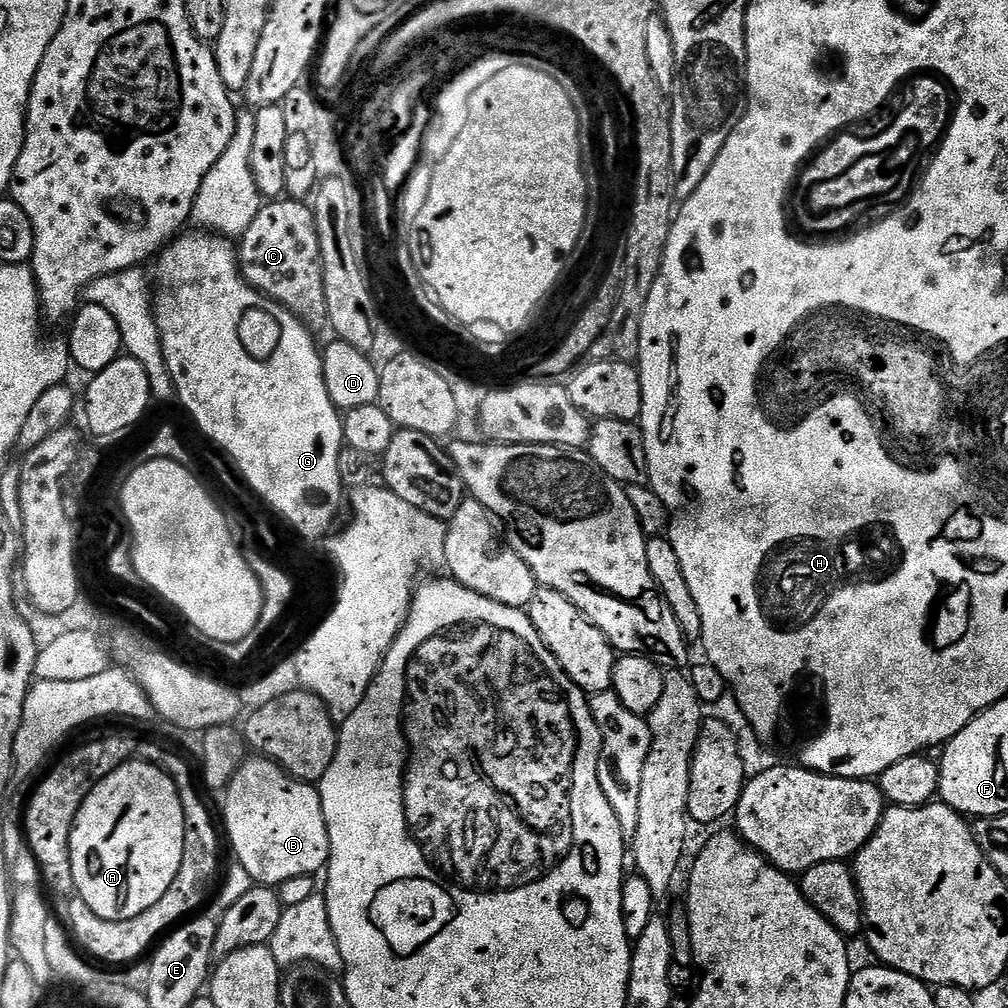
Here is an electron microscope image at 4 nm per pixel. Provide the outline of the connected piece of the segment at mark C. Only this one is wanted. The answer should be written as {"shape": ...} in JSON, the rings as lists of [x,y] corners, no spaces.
{"shape":[[[276,198],[265,203],[258,210],[258,218],[246,226],[246,230],[238,238],[238,259],[240,273],[252,288],[256,288],[262,295],[269,296],[274,302],[290,310],[309,329],[325,327],[328,324],[326,310],[326,286],[324,285],[324,271],[322,270],[322,250],[318,246],[318,230],[316,216],[311,207],[300,198]]]}

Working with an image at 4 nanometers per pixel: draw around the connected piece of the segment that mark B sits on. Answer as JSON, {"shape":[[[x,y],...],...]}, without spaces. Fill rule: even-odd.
{"shape":[[[252,759],[256,760],[244,760],[224,796],[228,797],[222,828],[227,842],[232,843],[235,863],[246,870],[249,881],[260,886],[279,886],[290,878],[323,873],[328,867],[330,838],[319,791],[289,776],[273,760]]]}

